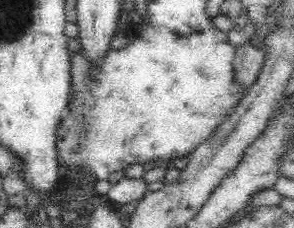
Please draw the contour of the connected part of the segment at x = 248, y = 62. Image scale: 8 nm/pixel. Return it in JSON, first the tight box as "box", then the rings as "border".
{"box":[232,42,265,88],"border":[[[249,42],[235,50],[232,82],[240,88],[248,88],[248,85],[252,85],[252,81],[256,81],[260,74],[265,61],[265,52]]]}

